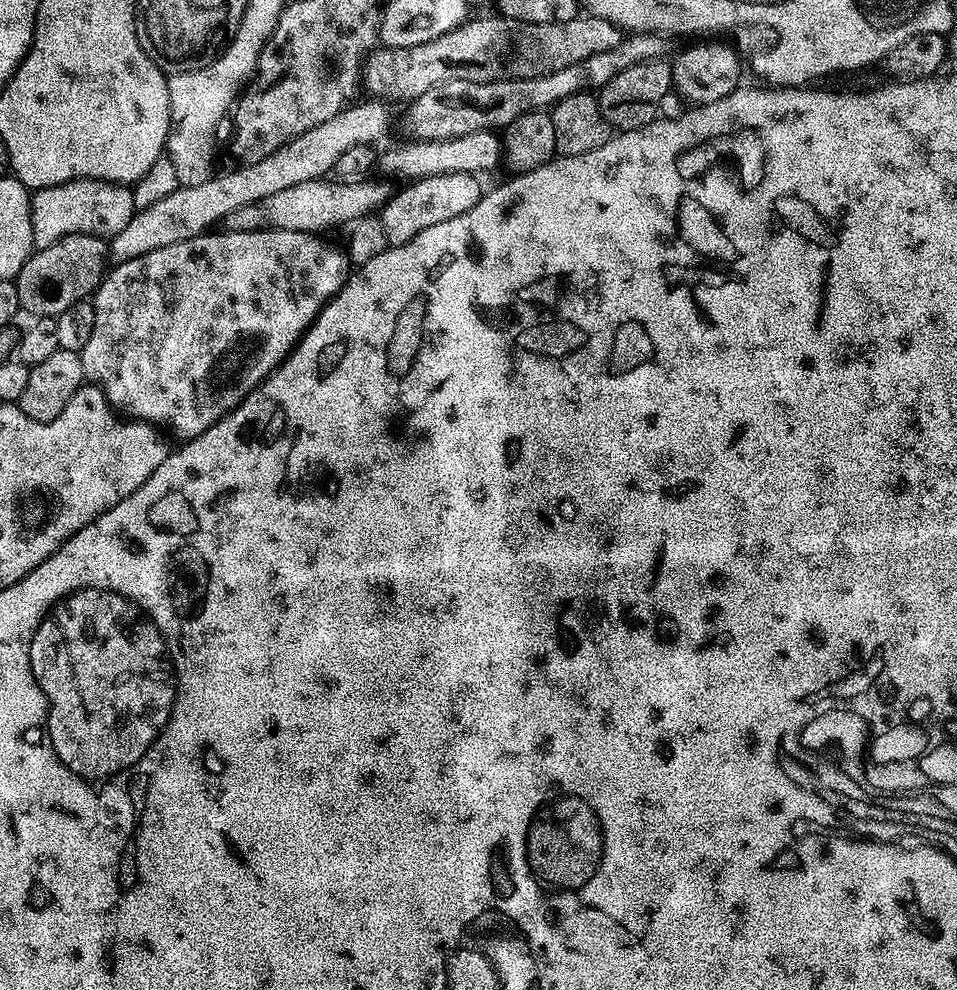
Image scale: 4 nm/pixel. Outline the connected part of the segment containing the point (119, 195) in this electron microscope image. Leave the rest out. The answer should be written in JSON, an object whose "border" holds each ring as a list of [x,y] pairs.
{"border":[[[71,180],[58,186],[37,188],[31,193],[30,199],[32,202],[33,249],[54,246],[54,242],[74,234],[86,234],[87,236],[99,236],[101,238],[114,237],[118,234],[118,230],[124,229],[129,224],[138,211],[134,206],[131,191],[118,184],[109,184],[107,180]]]}

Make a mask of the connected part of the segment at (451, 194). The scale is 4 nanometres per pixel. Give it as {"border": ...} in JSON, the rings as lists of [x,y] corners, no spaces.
{"border":[[[470,172],[442,174],[413,181],[401,187],[404,189],[400,192],[395,191],[384,202],[379,215],[389,245],[396,247],[405,244],[430,226],[436,226],[439,222],[450,222],[450,218],[466,214],[466,210],[470,210],[470,206],[474,206],[480,200],[482,195],[480,180],[479,175]]]}

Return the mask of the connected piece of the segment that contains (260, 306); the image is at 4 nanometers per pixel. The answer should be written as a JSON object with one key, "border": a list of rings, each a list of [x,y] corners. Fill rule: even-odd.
{"border":[[[264,226],[261,232],[216,232],[220,230],[212,230],[202,236],[195,236],[193,240],[183,240],[177,244],[171,244],[170,246],[162,246],[158,250],[154,250],[150,254],[145,256],[139,256],[138,258],[130,258],[130,262],[122,262],[116,264],[105,275],[104,280],[100,283],[99,288],[94,293],[94,299],[92,305],[94,306],[94,331],[90,333],[90,342],[86,342],[86,346],[79,353],[80,361],[82,362],[82,370],[84,371],[85,381],[91,382],[104,389],[104,393],[108,395],[108,400],[114,406],[122,408],[126,406],[132,410],[131,415],[139,418],[144,422],[157,422],[156,420],[169,420],[170,423],[176,424],[178,431],[184,435],[184,438],[191,438],[193,436],[200,436],[206,431],[211,424],[216,423],[221,416],[227,416],[232,409],[238,407],[244,399],[249,396],[250,393],[256,391],[257,388],[263,384],[266,377],[273,372],[276,368],[283,364],[284,359],[292,353],[292,349],[296,347],[300,342],[301,336],[308,331],[308,327],[312,324],[310,318],[288,318],[288,235],[291,234],[290,230],[285,228],[273,228],[271,226]],[[208,376],[208,384],[200,384]]]}

